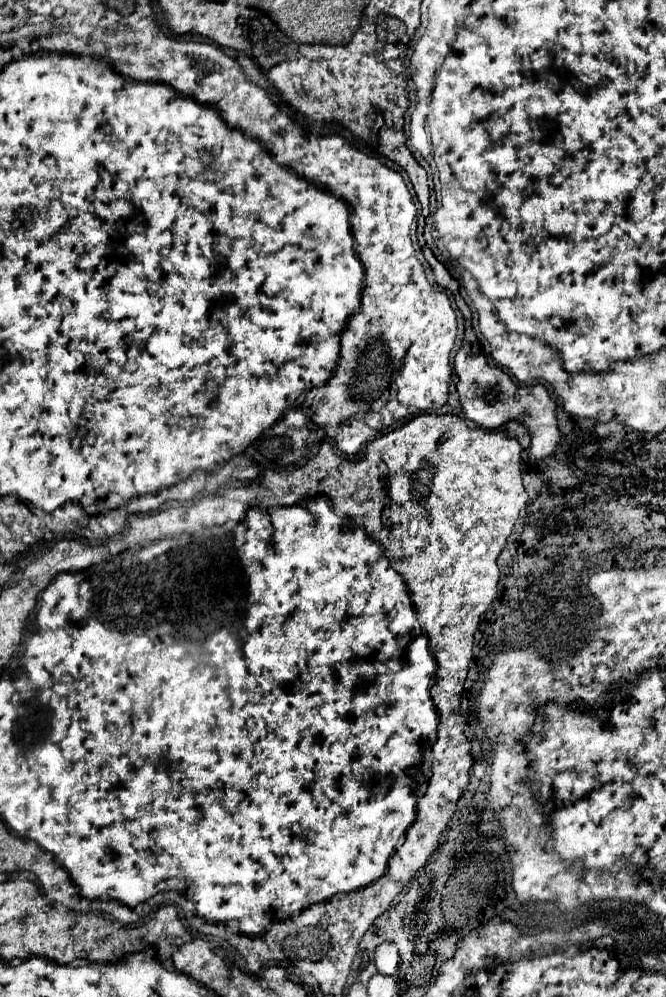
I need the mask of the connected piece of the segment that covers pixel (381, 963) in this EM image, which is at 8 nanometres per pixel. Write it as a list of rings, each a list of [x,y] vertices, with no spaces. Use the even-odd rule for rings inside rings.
[[[384,941],[376,947],[376,953],[374,953],[374,959],[376,959],[376,967],[382,975],[394,975],[398,971],[398,949],[392,941]]]

